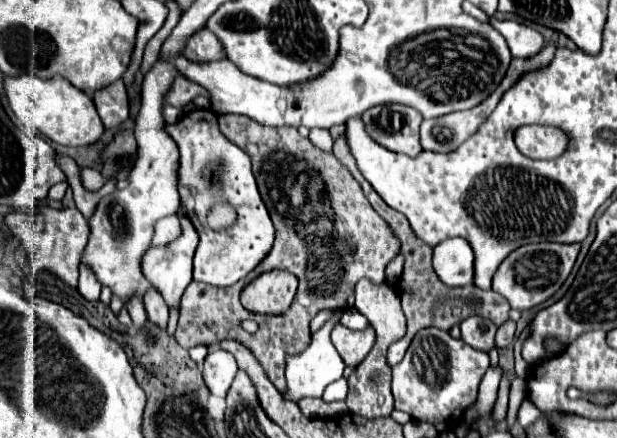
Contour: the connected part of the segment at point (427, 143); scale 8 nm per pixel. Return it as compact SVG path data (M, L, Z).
M515 73L507 75L505 81L477 107L469 111L459 111L459 113L449 113L437 119L425 119L421 123L421 147L437 153L449 153L457 149L463 141L469 139L469 135L477 133L479 125L487 119L494 111L501 95L513 85Z

